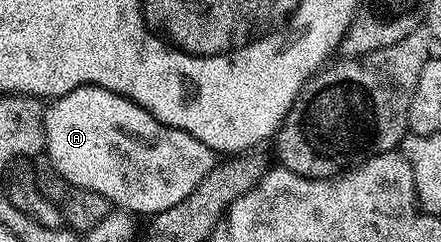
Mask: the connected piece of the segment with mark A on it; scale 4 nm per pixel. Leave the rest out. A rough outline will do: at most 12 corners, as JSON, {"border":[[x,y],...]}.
{"border":[[92,84],[46,105],[65,182],[155,217],[217,163]]}

